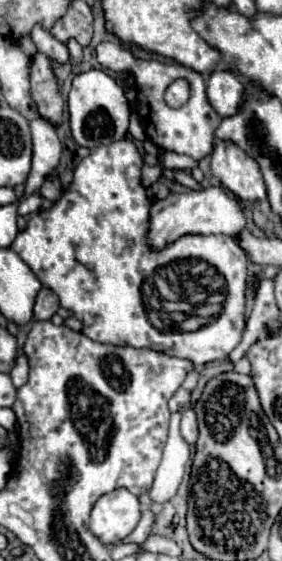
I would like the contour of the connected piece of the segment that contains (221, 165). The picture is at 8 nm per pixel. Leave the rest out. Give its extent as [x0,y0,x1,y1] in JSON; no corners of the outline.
[210,141,266,203]

